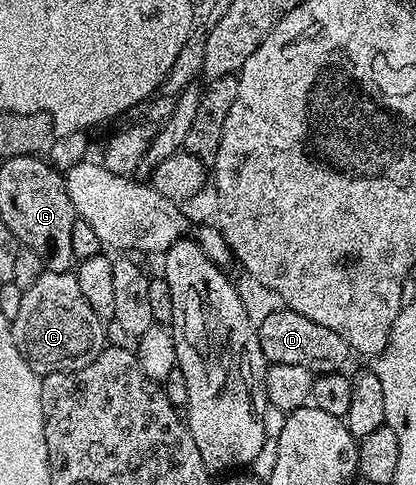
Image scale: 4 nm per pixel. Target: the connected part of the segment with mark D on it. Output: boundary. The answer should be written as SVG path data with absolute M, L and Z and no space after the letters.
M282 309L271 313L271 317L263 317L261 323L256 324L259 349L263 353L266 364L278 363L279 365L303 365L303 369L312 371L314 376L332 375L340 372L341 367L351 358L347 341L339 337L339 333L326 329L303 313L295 313Z

